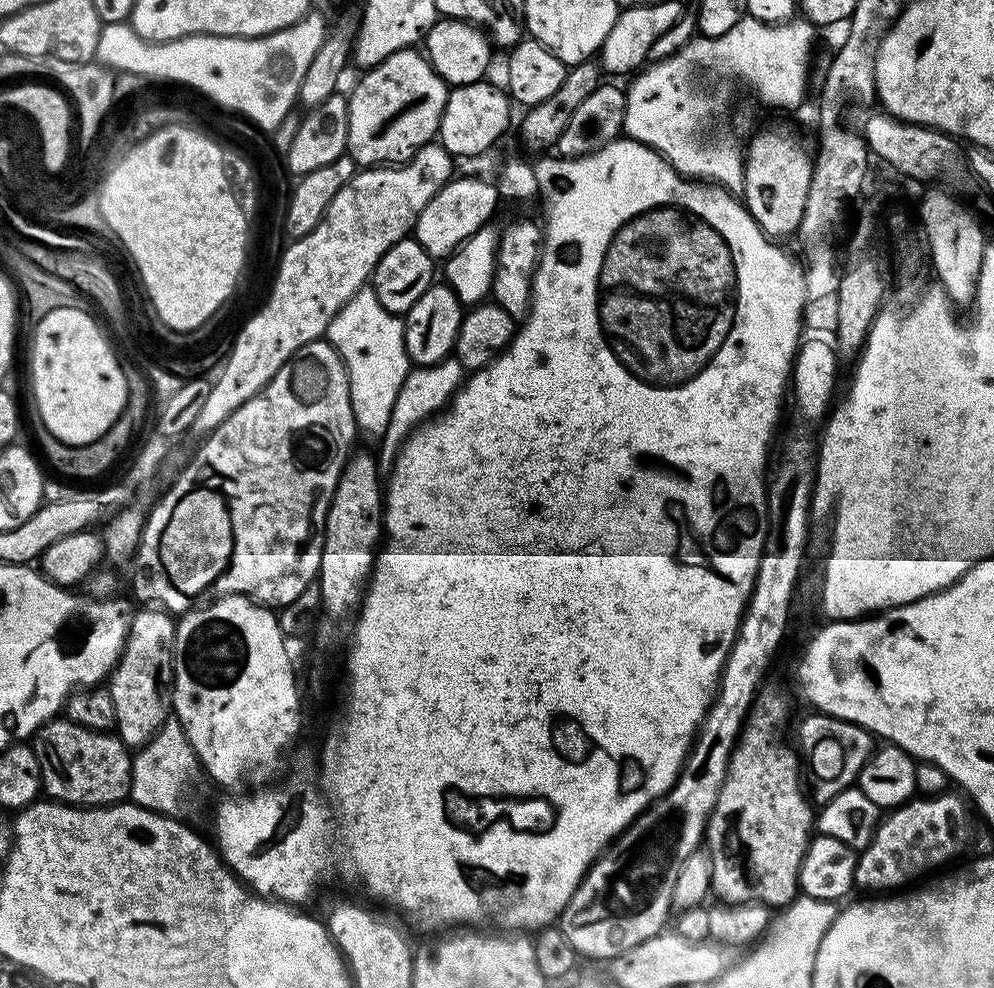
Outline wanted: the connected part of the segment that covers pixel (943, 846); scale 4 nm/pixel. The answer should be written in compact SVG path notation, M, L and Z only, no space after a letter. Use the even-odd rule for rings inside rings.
M945 790L939 794L909 799L891 809L885 815L888 817L885 820L883 817L871 833L872 841L869 842L868 849L859 853L855 887L900 890L903 889L900 888L903 884L954 859L968 844L968 835L972 832L972 816L974 817L969 801L963 795L960 796L955 796L952 790Z

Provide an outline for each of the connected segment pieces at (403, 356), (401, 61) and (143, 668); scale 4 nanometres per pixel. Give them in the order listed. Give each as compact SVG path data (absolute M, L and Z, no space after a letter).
M371 286L358 289L328 324L326 340L336 348L349 376L356 428L368 436L383 437L398 398L398 390L402 390L404 379L410 371L404 338L404 320L378 302L378 294Z
M415 47L399 48L394 54L390 54L382 63L376 64L374 67L367 69L364 75L354 86L352 92L348 96L348 151L347 155L360 166L376 166L379 164L401 164L407 163L411 160L413 154L418 151L424 144L433 143L434 137L440 131L440 119L444 113L444 107L448 101L448 94L450 91L449 85L445 84L443 78L439 76L433 69L431 64L423 55L416 53Z
M154 606L142 609L132 615L127 642L108 678L108 689L114 705L114 730L129 748L146 744L171 713L172 642L176 630L167 611Z

